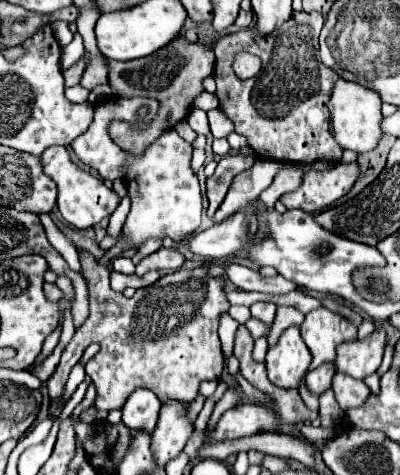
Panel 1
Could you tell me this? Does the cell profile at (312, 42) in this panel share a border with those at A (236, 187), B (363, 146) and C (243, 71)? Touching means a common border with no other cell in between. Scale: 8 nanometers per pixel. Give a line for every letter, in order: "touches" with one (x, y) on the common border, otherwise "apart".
A: touches (275, 160)
B: touches (329, 118)
C: touches (252, 54)

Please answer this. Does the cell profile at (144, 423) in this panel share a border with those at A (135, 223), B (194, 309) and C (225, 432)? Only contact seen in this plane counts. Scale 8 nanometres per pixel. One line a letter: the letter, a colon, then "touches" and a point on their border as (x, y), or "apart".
A: apart
B: touches (144, 388)
C: apart

